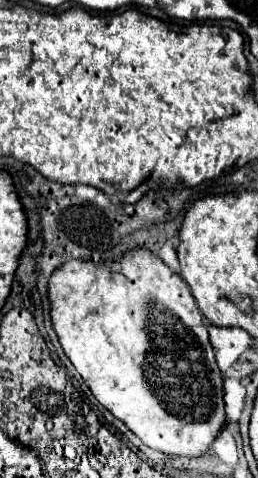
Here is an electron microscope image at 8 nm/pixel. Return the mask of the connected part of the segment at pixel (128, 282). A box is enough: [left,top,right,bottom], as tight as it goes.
[50,249,226,457]

